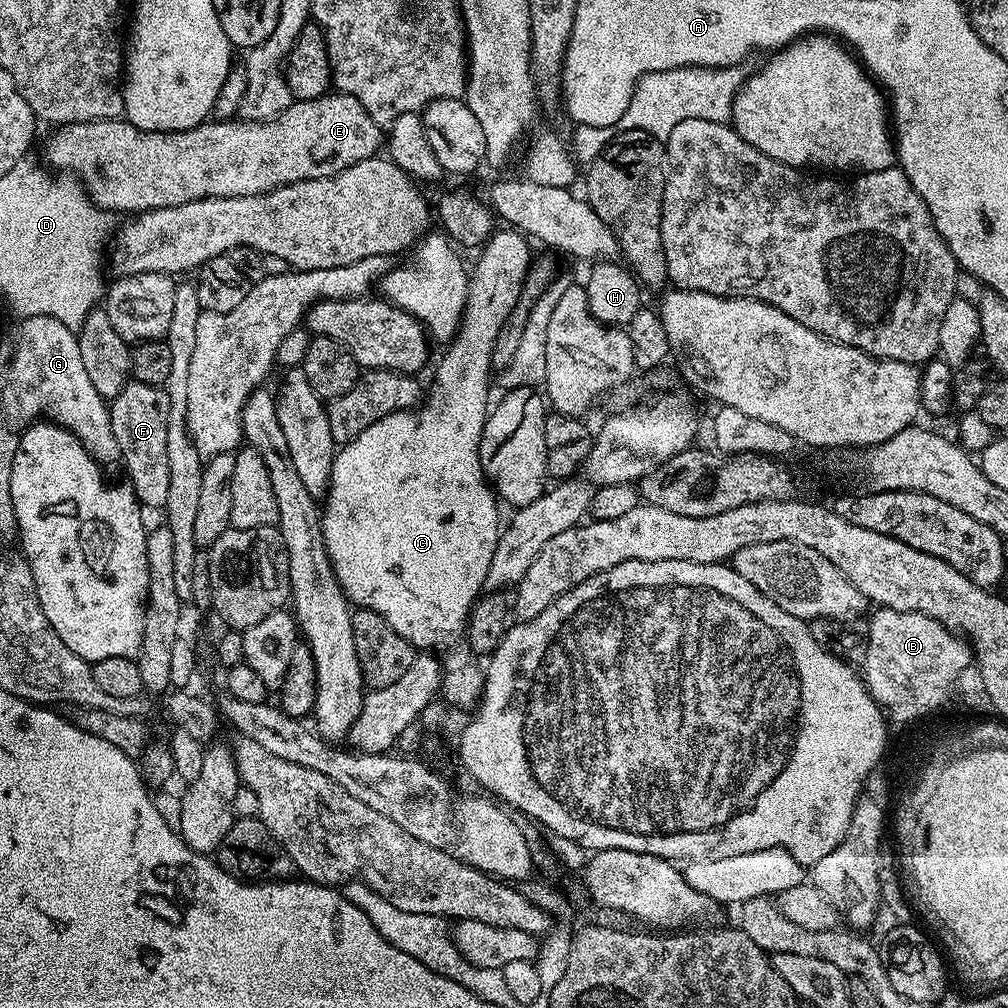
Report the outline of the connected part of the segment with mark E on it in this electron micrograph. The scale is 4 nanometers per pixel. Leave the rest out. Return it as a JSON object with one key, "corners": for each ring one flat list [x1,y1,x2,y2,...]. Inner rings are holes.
{"corners":[[335,90,314,98,313,100,297,100,292,103,282,114,278,114,275,120,246,120,233,118,231,120,218,120,205,122,185,132,143,132,138,126,134,126,127,118,115,120,91,120,90,122,78,122,77,124,61,124,55,129,56,132,48,140,44,148,44,156,56,168,65,168,65,173,78,178,89,200,97,208,104,211,119,214,139,214,154,208,169,208,195,200,205,200,208,196,253,196,259,192,268,192,271,188,279,188,282,184,293,184,299,180,313,180,314,178,326,178,346,170,363,160,371,160,377,155,376,152,382,148,382,128,374,123,366,114,366,110,353,96,347,96,344,92]]}

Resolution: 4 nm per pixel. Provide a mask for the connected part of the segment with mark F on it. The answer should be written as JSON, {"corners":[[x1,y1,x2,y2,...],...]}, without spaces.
{"corners":[[132,380,110,401,108,413,110,414,110,426,114,430,114,439,118,441,118,450,120,451,119,463,121,465,124,464,125,470,128,471,126,480,131,487,132,493,136,495,136,499,140,501,145,509,164,509,166,506,166,493,170,490,170,462,166,462,166,422,170,422,170,398,168,397,167,392,164,391,163,387,155,388,149,384,143,384,137,380]]}

